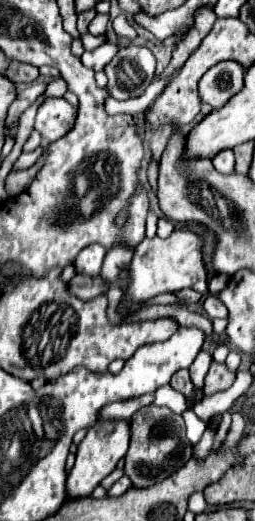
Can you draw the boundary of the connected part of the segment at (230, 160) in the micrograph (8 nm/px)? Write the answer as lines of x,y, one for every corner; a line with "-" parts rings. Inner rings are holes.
221,150
213,156
213,166
215,170
219,170
221,174
231,174
233,166
235,166
235,158
233,158
233,150

